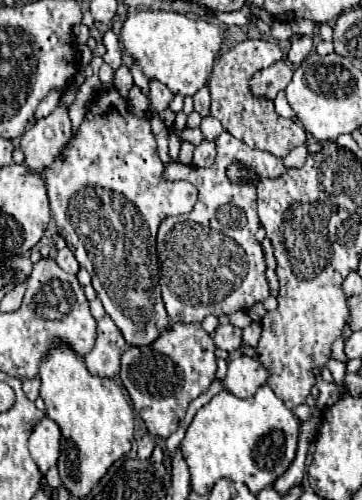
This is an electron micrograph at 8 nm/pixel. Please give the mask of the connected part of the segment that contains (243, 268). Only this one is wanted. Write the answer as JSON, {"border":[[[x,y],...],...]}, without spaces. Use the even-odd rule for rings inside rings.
{"border":[[[221,133],[215,141],[217,157],[215,163],[207,169],[197,169],[191,165],[183,165],[173,161],[167,165],[163,179],[165,181],[189,181],[199,189],[199,199],[191,213],[167,217],[157,235],[157,255],[159,255],[159,283],[163,291],[163,303],[173,323],[201,323],[207,315],[233,315],[235,311],[247,311],[259,301],[269,297],[269,287],[265,281],[265,259],[259,241],[255,239],[255,231],[259,229],[257,205],[255,205],[255,181],[266,178],[277,178],[285,171],[283,159],[247,147],[243,141],[235,139],[231,133]],[[231,163],[241,163],[249,171],[249,179],[229,181],[227,167]]]}

